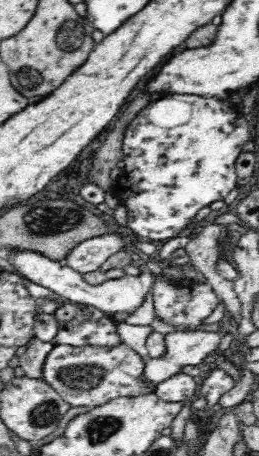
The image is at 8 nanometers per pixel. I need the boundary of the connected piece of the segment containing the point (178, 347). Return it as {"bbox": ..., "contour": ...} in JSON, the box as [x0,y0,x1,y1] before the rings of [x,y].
{"bbox":[144,319,233,384],"contour":[[[225,319],[223,329],[217,331],[190,330],[174,331],[165,335],[168,349],[162,359],[152,359],[145,363],[144,375],[148,382],[160,384],[162,381],[182,372],[182,367],[193,365],[203,367],[207,365],[207,355],[218,349],[222,338],[232,332],[233,321]]]}

